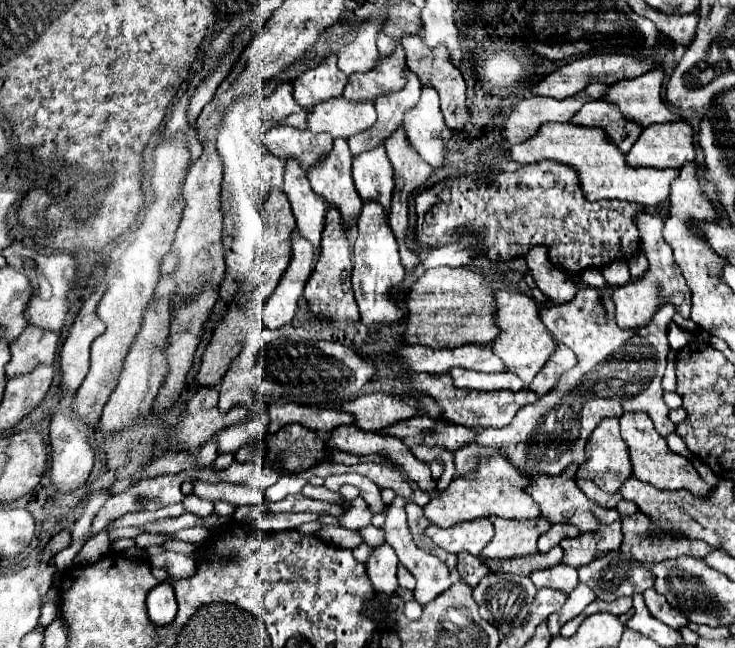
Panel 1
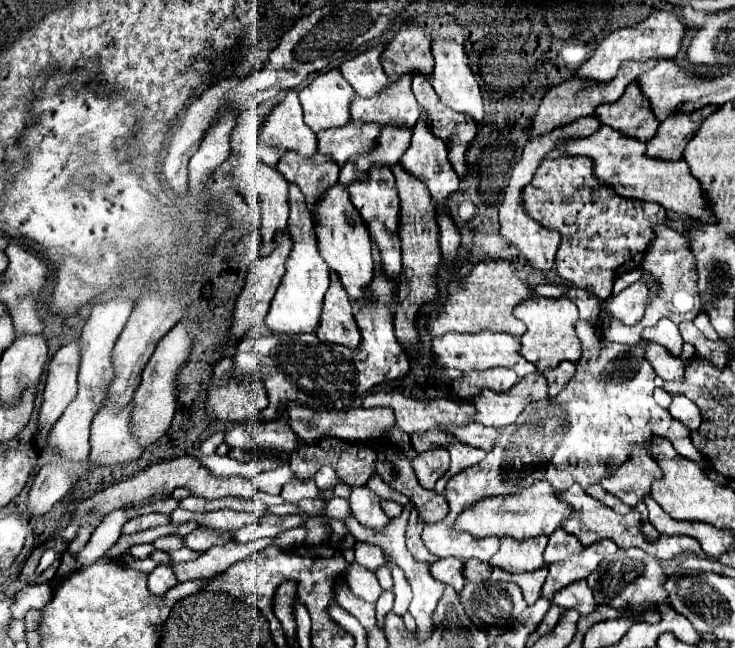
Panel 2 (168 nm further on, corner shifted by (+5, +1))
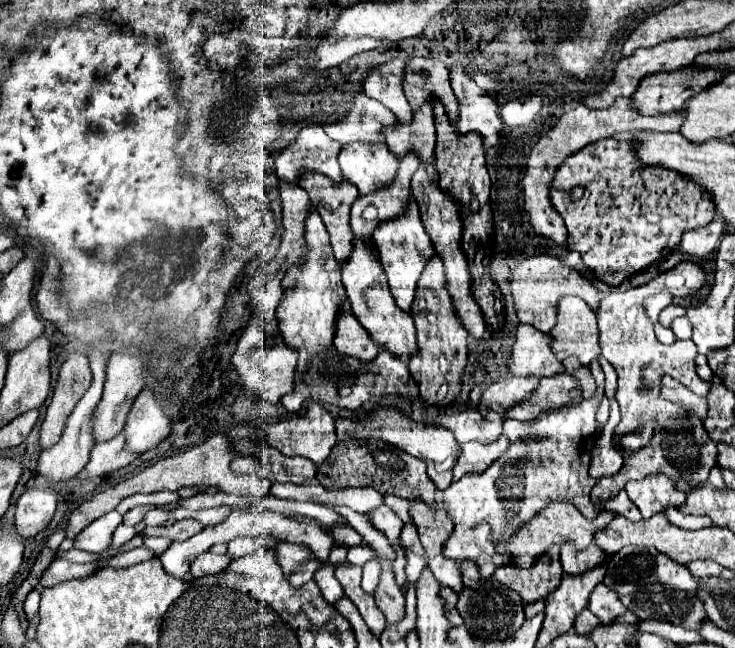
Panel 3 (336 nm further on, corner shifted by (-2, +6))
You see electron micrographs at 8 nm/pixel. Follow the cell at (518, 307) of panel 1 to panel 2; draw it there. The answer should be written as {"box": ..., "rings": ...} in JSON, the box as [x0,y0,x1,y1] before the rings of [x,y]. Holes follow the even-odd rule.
{"box":[515,298,581,372],"rings":[[[531,298],[515,308],[515,316],[527,324],[527,332],[521,336],[521,354],[541,372],[563,360],[577,362],[581,358],[581,342],[575,332],[579,310],[569,298]]]}

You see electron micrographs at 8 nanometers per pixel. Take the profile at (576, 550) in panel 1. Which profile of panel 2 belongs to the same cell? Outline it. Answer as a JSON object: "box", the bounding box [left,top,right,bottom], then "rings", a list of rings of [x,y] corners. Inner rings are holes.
{"box":[541,540,619,602],"rings":[[[601,540],[601,542],[595,542],[595,544],[587,546],[575,558],[567,558],[565,562],[551,564],[549,566],[549,576],[547,576],[547,580],[543,584],[543,590],[541,590],[541,598],[551,602],[553,596],[557,594],[557,590],[563,590],[569,584],[587,578],[607,554],[615,554],[617,550],[619,548],[617,548],[615,542]]]}

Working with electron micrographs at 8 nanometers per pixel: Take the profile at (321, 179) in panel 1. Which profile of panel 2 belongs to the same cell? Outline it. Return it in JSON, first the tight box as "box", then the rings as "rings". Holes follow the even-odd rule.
{"box":[315,184,375,304],"rings":[[[341,184],[329,188],[321,196],[321,200],[317,202],[317,216],[319,216],[319,224],[317,224],[315,232],[317,232],[317,246],[319,246],[321,258],[339,276],[347,296],[355,304],[369,302],[371,300],[369,282],[375,276],[375,258],[371,254],[373,244],[371,244],[369,232],[361,224],[361,216],[357,214],[355,206],[349,200],[349,194],[345,192],[345,188]]]}

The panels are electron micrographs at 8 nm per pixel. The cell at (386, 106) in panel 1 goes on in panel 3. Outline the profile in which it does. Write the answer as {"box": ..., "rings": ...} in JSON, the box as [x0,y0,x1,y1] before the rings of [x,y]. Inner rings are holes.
{"box":[350,153,418,239],"rings":[[[406,153],[404,159],[400,159],[400,169],[394,175],[390,185],[384,185],[382,189],[376,189],[376,193],[368,193],[368,195],[358,195],[358,199],[352,205],[350,211],[350,227],[354,231],[354,235],[370,239],[372,237],[372,229],[380,223],[386,221],[388,217],[396,217],[396,213],[404,213],[404,205],[408,201],[408,193],[410,193],[410,177],[412,173],[418,169],[418,157],[414,153]]]}

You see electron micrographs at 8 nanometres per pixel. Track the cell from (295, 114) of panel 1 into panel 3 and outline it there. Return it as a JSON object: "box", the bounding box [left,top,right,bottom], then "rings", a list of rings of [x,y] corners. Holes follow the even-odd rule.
{"box":[276,125,342,183],"rings":[[[306,125],[300,135],[276,157],[276,175],[296,183],[300,169],[320,169],[334,181],[342,181],[336,161],[338,151],[340,143],[332,141],[320,125]]]}

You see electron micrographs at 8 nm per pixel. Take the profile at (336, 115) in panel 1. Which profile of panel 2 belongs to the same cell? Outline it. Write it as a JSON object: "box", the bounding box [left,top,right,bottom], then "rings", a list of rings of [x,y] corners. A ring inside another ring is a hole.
{"box":[317,122,381,166],"rings":[[[351,122],[337,130],[325,130],[317,134],[319,138],[319,152],[327,154],[333,162],[343,166],[355,156],[367,156],[373,152],[381,128],[377,124],[365,124],[365,122]]]}

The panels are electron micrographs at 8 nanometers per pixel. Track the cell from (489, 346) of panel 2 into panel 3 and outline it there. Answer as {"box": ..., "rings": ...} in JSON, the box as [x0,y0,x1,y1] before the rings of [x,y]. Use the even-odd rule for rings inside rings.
{"box":[508,325,564,377],"rings":[[[518,325],[516,341],[508,353],[508,369],[516,377],[550,377],[554,373],[562,373],[564,365],[550,351],[550,337],[534,329],[532,325]]]}

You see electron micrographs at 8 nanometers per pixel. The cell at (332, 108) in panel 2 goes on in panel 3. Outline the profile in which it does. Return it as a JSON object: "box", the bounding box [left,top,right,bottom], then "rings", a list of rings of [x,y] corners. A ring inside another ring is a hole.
{"box":[322,93,394,145],"rings":[[[358,93],[350,111],[334,123],[324,123],[322,129],[340,145],[352,141],[384,141],[382,127],[392,125],[394,119],[392,111],[380,105],[380,101]]]}

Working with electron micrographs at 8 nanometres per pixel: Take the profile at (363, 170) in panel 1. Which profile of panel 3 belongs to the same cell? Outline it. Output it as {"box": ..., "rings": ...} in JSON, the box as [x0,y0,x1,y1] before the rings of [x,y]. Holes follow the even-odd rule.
{"box":[374,193,432,311],"rings":[[[410,193],[408,197],[408,205],[404,215],[398,215],[394,219],[382,221],[376,229],[374,229],[374,241],[380,249],[380,261],[384,265],[384,271],[388,275],[388,283],[390,283],[390,291],[392,297],[396,299],[396,305],[404,311],[410,309],[410,303],[414,299],[414,289],[416,289],[416,281],[428,261],[428,257],[432,257],[432,243],[428,233],[424,231],[424,225],[420,221],[420,209],[416,203],[416,197]]]}

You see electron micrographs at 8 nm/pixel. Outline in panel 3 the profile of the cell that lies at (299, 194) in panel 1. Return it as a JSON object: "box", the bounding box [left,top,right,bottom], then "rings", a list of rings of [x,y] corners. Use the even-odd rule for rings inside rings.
{"box":[276,207,346,373],"rings":[[[310,207],[310,213],[306,217],[304,235],[306,235],[304,237],[306,243],[312,249],[306,255],[306,261],[302,261],[300,265],[288,267],[288,271],[284,273],[284,279],[282,279],[284,297],[276,309],[280,337],[286,345],[290,345],[298,353],[300,373],[306,371],[308,361],[312,361],[314,357],[322,357],[324,349],[332,345],[336,313],[340,309],[340,303],[346,299],[344,287],[340,281],[340,265],[332,255],[328,231],[324,229],[324,223],[320,215],[314,211],[314,207]]]}

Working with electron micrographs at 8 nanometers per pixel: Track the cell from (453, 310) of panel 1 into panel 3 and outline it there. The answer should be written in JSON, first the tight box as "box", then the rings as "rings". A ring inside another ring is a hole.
{"box":[510,253,600,333],"rings":[[[534,253],[534,255],[522,259],[510,279],[510,291],[512,291],[518,321],[534,325],[542,333],[550,333],[550,329],[554,327],[554,323],[556,323],[554,309],[556,309],[556,301],[560,297],[564,297],[564,295],[582,297],[594,311],[598,309],[598,303],[600,303],[600,291],[590,285],[590,279],[582,271],[578,271],[574,267],[566,267],[562,261],[558,261],[556,257],[552,257],[548,253]]]}

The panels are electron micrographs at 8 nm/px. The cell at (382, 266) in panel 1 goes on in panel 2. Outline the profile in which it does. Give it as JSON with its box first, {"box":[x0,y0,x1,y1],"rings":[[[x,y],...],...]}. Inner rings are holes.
{"box":[233,268,409,420],"rings":[[[381,268],[375,270],[375,278],[371,282],[373,302],[369,306],[361,306],[363,312],[363,326],[367,336],[367,346],[363,344],[357,350],[349,350],[345,346],[321,342],[315,334],[301,334],[301,336],[263,336],[253,346],[245,350],[237,350],[233,356],[235,372],[245,376],[249,372],[259,370],[265,366],[265,388],[269,394],[269,406],[265,410],[265,420],[273,420],[289,402],[297,402],[309,406],[313,410],[343,410],[349,408],[359,396],[369,392],[371,388],[399,380],[409,374],[409,358],[401,350],[395,330],[393,330],[393,312],[391,312],[391,292],[393,280],[383,274]],[[381,336],[381,338],[379,338]]]}

